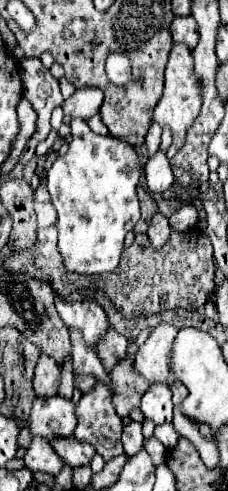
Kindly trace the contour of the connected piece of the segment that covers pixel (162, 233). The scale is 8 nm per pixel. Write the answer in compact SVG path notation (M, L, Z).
M154 213L152 219L150 219L150 227L148 227L148 237L152 241L152 245L164 245L166 239L168 239L168 233L170 233L170 225L168 225L168 219L162 215L162 213Z

